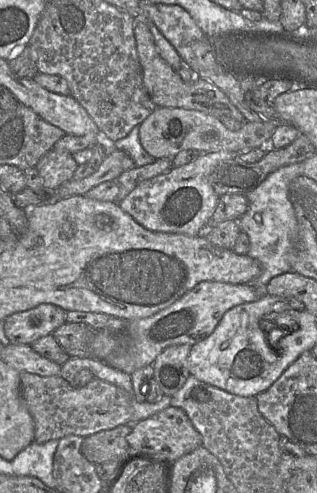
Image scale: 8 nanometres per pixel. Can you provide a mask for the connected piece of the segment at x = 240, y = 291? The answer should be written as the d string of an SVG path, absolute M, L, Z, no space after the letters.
M200 282L172 305L153 316L126 321L124 330L105 327L94 329L89 342L89 356L131 374L137 369L152 365L156 357L169 346L193 346L205 339L215 330L227 311L243 303L257 301L263 293L264 290L251 284Z

